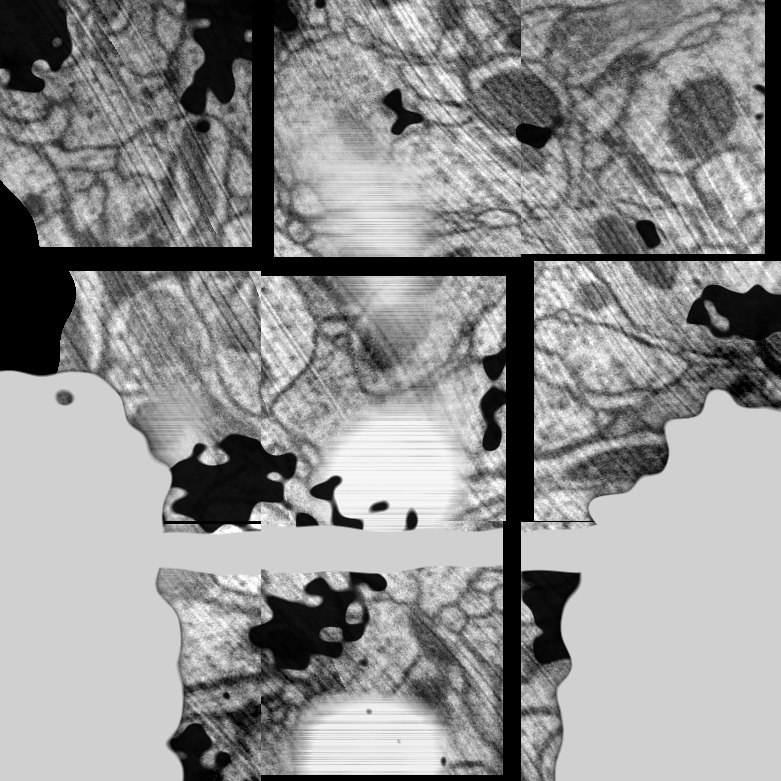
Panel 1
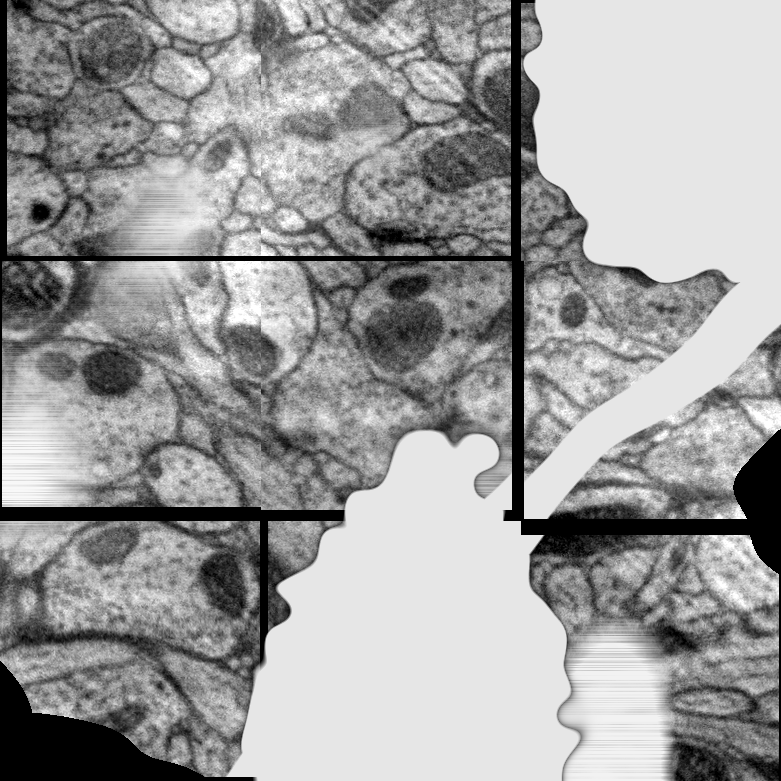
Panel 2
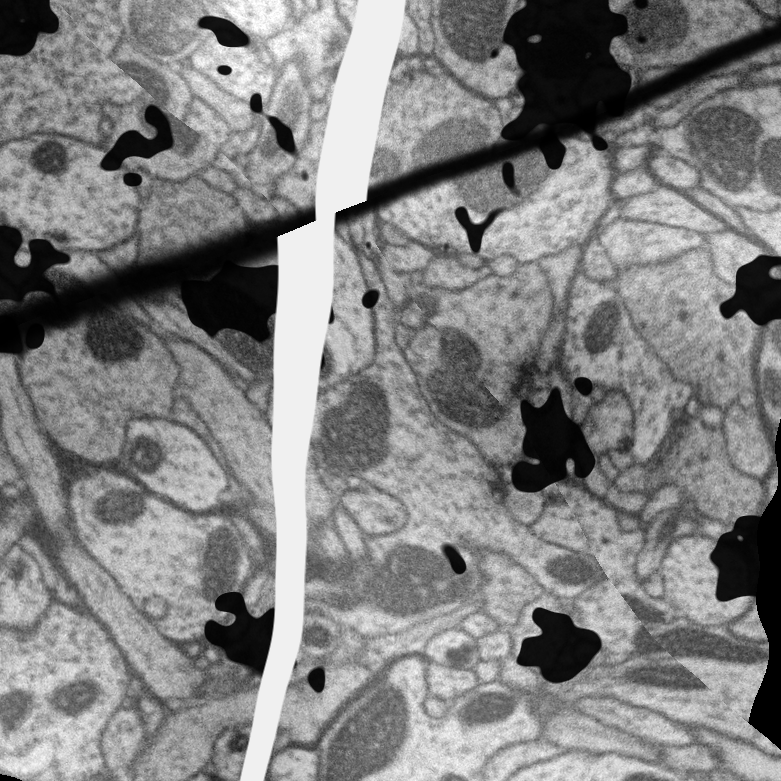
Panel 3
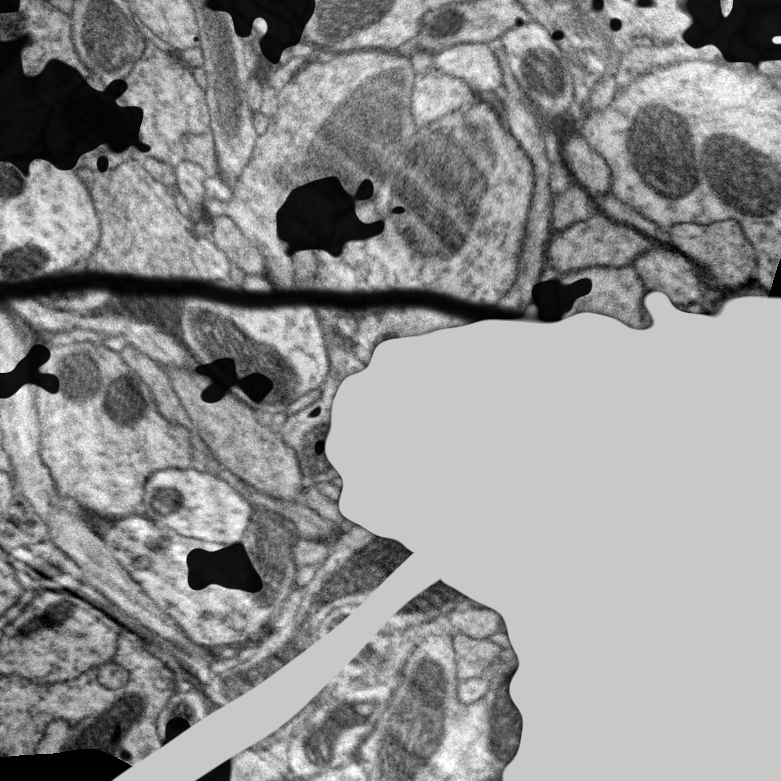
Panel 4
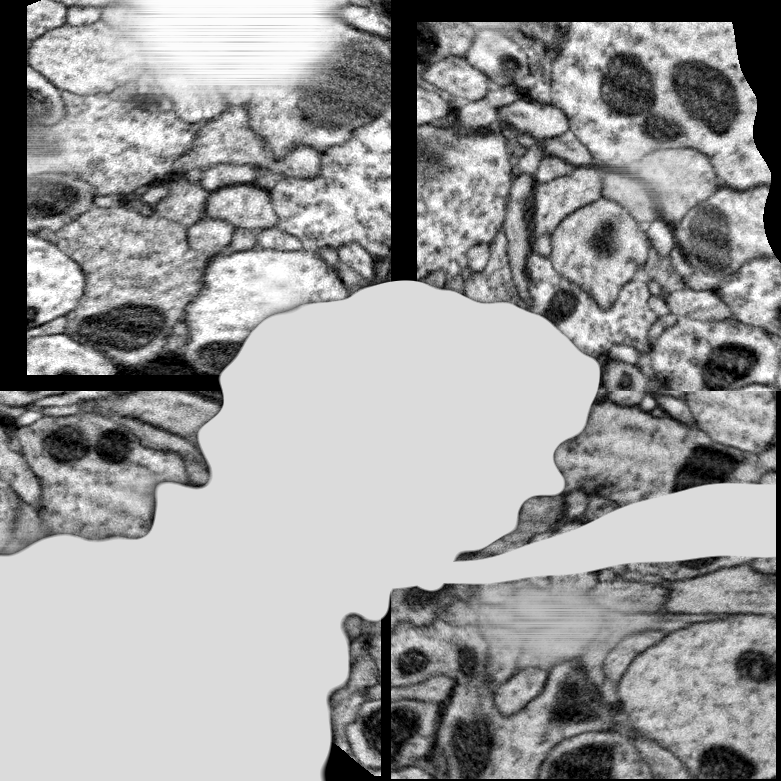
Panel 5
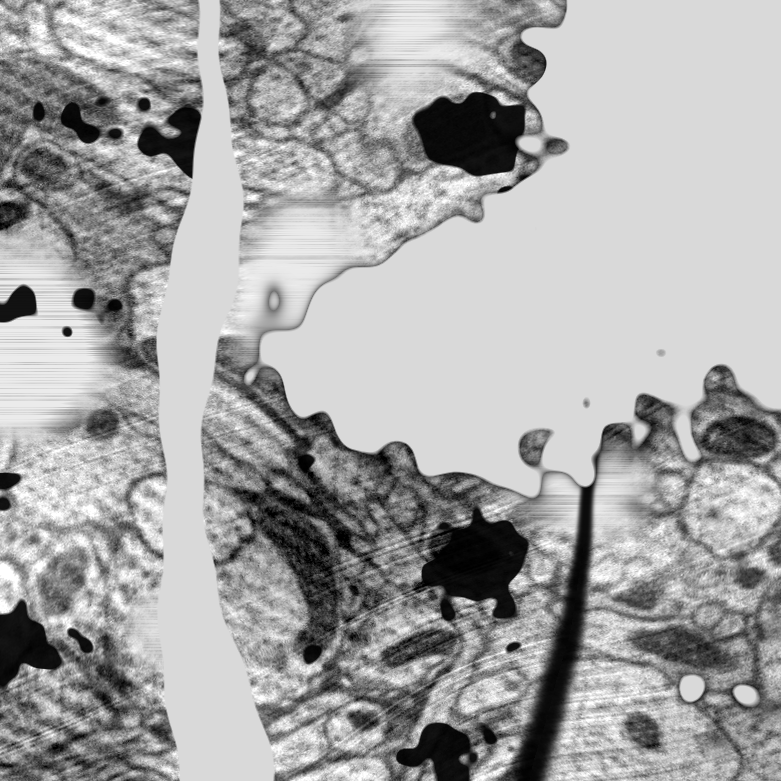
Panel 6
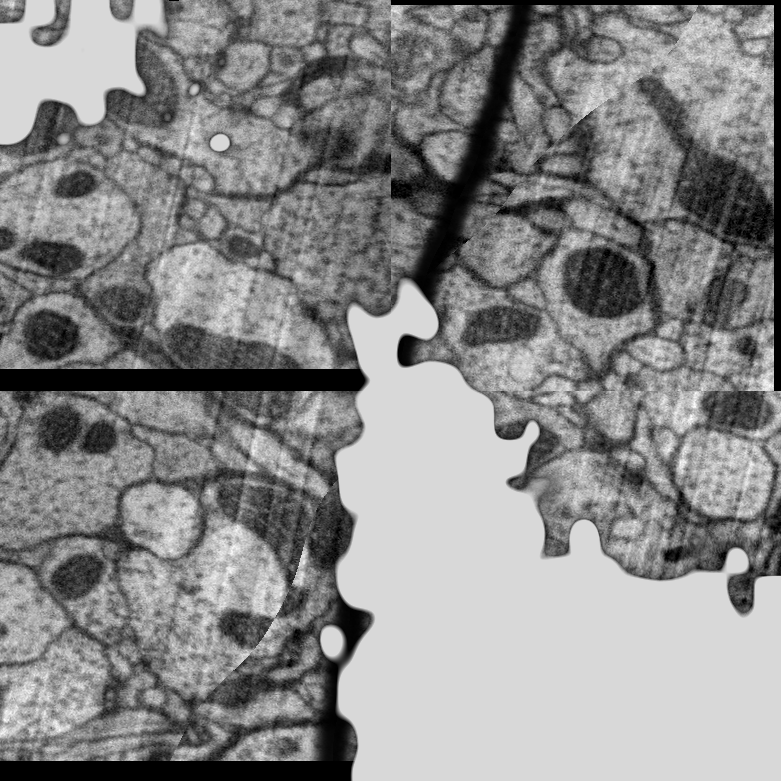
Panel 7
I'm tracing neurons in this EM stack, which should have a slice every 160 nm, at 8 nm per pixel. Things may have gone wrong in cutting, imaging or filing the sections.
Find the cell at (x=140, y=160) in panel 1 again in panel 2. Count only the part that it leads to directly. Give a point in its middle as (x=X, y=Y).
(x=169, y=166)

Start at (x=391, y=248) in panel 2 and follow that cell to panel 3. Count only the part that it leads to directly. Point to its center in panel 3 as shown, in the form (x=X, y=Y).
(x=449, y=273)

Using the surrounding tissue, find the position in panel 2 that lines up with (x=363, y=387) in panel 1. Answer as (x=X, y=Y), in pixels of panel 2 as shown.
(x=378, y=376)

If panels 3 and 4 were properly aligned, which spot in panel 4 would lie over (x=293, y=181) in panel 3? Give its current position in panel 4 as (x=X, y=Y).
(x=248, y=204)

